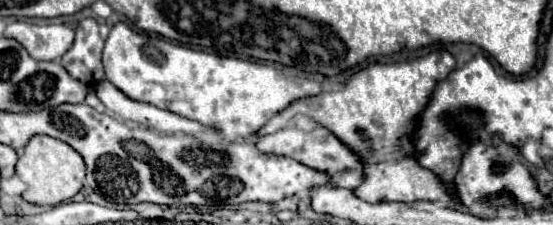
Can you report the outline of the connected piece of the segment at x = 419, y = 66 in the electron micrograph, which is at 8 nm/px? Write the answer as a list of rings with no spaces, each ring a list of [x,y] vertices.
[[[432,50],[426,56],[406,60],[406,62],[394,62],[394,64],[370,64],[358,72],[354,72],[346,82],[344,90],[332,90],[332,92],[320,92],[316,96],[306,96],[300,100],[294,100],[288,108],[272,116],[264,128],[258,132],[272,134],[280,128],[284,128],[296,114],[306,114],[314,122],[326,126],[332,130],[344,144],[348,144],[352,150],[358,152],[358,156],[364,162],[364,182],[354,190],[356,196],[360,196],[364,202],[418,202],[418,200],[432,200],[432,202],[448,202],[454,200],[454,194],[448,192],[448,186],[434,174],[432,170],[422,168],[412,158],[412,128],[416,126],[416,112],[428,104],[428,92],[432,92],[432,84],[440,80],[440,76],[446,76],[456,66],[456,58],[448,50]]]

